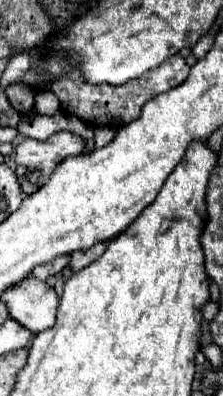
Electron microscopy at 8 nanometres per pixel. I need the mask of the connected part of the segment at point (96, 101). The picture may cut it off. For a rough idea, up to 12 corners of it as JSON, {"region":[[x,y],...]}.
{"region":[[175,54],[123,86],[87,84],[79,70],[51,82],[67,114],[113,130],[189,76]]}

